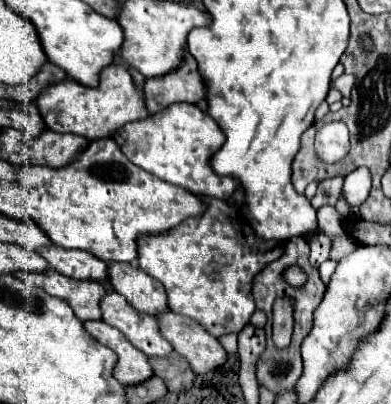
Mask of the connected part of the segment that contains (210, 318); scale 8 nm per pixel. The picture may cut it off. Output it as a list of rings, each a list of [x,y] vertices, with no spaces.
[[[205,199],[207,213],[203,217],[187,219],[179,227],[173,227],[171,231],[163,235],[143,235],[139,243],[139,267],[149,273],[151,277],[159,279],[165,285],[167,297],[169,297],[169,307],[171,311],[191,317],[197,323],[201,323],[213,337],[221,337],[225,333],[239,333],[251,319],[255,311],[255,301],[253,301],[253,279],[257,273],[261,273],[271,261],[277,261],[283,251],[285,243],[281,241],[263,241],[255,235],[251,225],[245,225],[245,219],[229,207],[225,201],[219,199]]]

